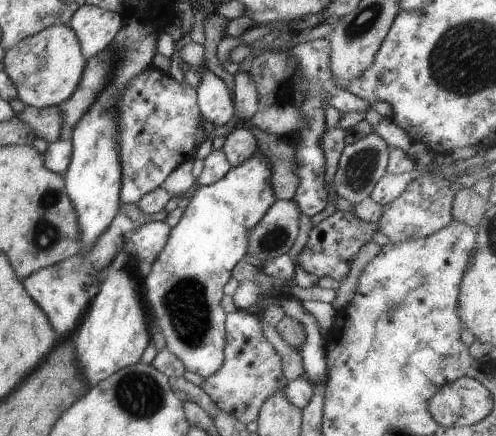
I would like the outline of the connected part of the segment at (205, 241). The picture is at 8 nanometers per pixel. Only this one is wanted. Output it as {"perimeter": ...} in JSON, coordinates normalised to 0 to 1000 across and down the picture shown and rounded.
{"perimeter":[[[516,346],[490,374],[474,383],[466,381],[444,413],[395,431],[359,514],[345,523],[337,562],[315,589],[304,624],[288,642],[290,688],[306,706],[315,736],[323,743],[323,755],[335,775],[335,796],[343,810],[371,830],[375,851],[399,858],[413,869],[433,858],[454,826],[458,722],[446,702],[452,679],[450,658],[468,635],[468,615],[484,594],[496,592],[508,525],[558,456],[546,420],[548,397],[540,360],[530,356],[528,346]]]}

